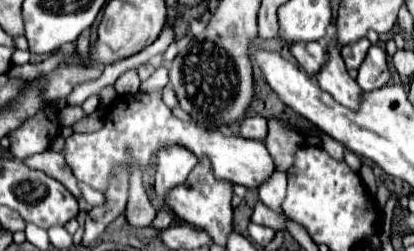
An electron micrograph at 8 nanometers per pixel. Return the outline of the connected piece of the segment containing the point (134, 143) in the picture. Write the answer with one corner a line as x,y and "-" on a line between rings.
139,91
135,95
123,95
123,99
115,101
109,107
103,129
95,133
87,133
87,135
73,133
65,141
63,155
79,181
91,185
97,191
105,191
107,181
117,163
133,171
131,161
127,157
127,149
131,149
131,155
139,163
139,167
145,169
151,157
157,153
157,149
161,149
163,145
173,145
173,143
185,145
197,157
209,157
215,177
229,179
237,185
245,185
247,189
259,187
277,171
273,157
269,155
267,147
261,141
253,141
245,137
227,137
221,131
207,131
191,121
175,119
171,109
161,101
159,91
155,93

